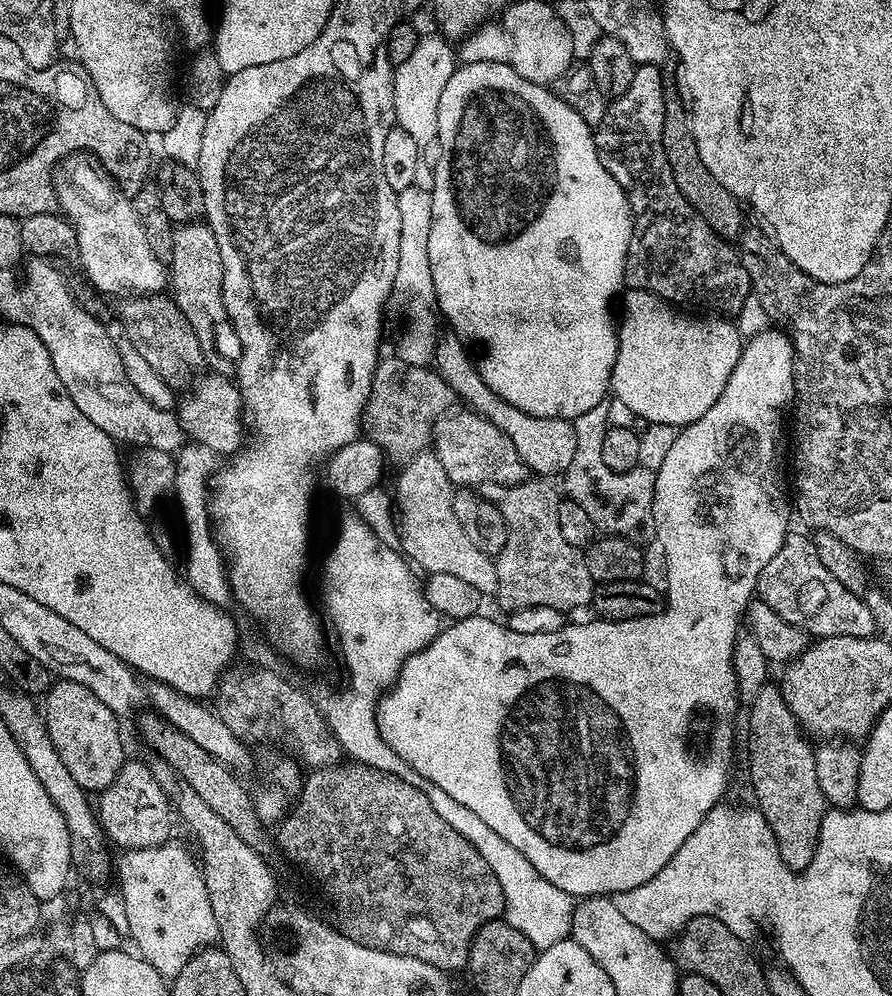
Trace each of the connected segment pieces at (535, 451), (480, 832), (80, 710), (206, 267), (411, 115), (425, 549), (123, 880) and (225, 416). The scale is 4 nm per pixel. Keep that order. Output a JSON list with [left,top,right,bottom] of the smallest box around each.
[[434,330,578,478],[427,787,576,938],[42,681,126,792],[170,222,240,360],[392,34,458,146],[394,450,498,594],[118,842,220,978],[178,376,246,454]]

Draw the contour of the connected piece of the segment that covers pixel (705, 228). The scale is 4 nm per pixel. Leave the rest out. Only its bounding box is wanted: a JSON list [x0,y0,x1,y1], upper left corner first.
[594,64,752,314]

